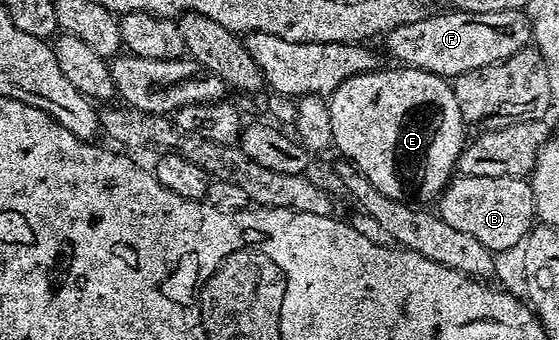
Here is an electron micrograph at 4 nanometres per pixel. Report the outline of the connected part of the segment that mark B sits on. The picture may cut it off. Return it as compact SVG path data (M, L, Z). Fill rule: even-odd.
M457 175L439 194L439 204L438 215L449 226L462 230L462 234L470 234L470 238L478 238L478 242L493 254L504 252L516 243L517 247L532 231L537 219L532 184L519 176L474 178Z

